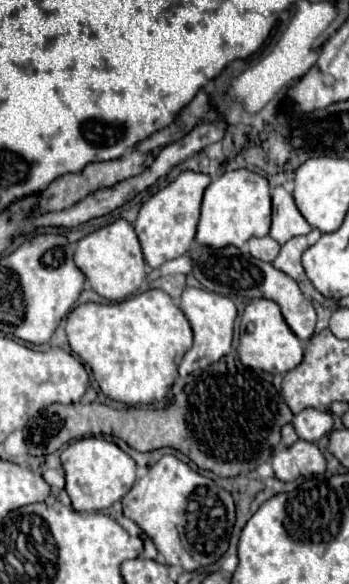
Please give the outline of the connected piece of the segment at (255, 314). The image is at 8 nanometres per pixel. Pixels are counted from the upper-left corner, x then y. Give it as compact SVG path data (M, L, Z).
M256 299L246 305L240 321L238 355L242 365L266 373L286 373L302 363L302 343L286 325L280 307L270 299Z

